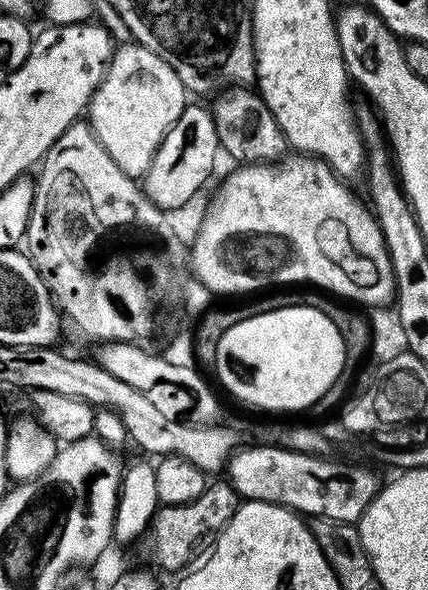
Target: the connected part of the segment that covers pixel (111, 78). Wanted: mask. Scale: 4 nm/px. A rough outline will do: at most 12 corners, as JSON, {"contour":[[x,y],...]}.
{"contour":[[114,50],[87,108],[113,161],[151,164],[186,109],[177,71]]}

